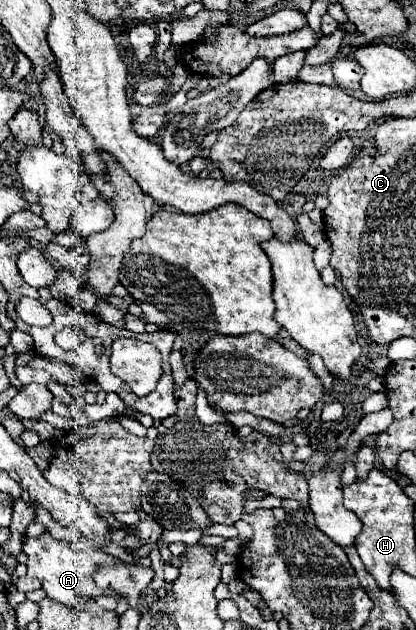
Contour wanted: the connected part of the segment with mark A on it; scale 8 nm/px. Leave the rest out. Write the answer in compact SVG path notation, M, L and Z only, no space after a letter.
M44 533L40 539L28 539L28 543L24 543L22 549L28 555L28 561L26 561L28 575L40 579L42 589L50 599L56 599L68 607L80 609L80 607L86 607L90 599L96 599L102 595L118 597L114 591L100 591L94 585L92 573L96 571L96 565L88 563L88 555L96 555L96 551L78 551L72 545L64 545L64 541L54 539L50 533Z

